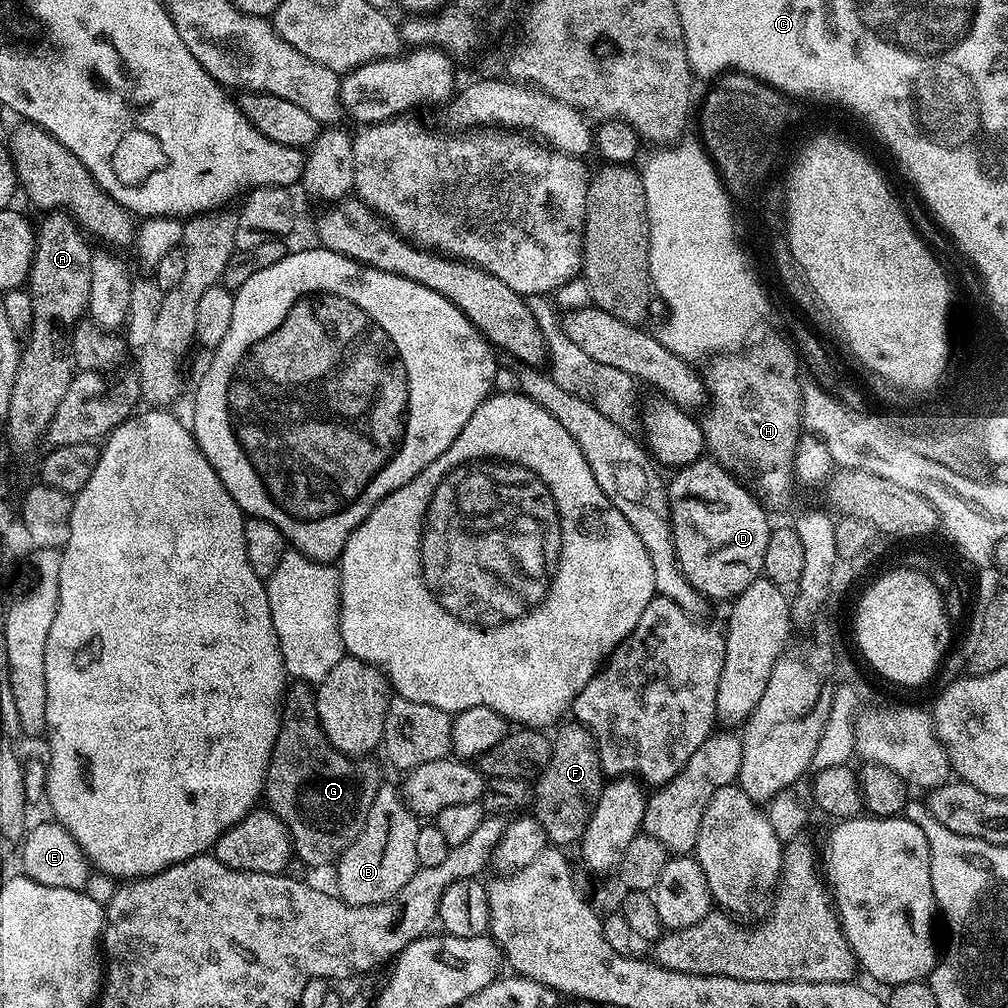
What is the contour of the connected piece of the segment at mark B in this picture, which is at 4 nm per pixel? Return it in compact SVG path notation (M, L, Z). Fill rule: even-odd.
M388 782L381 783L358 838L354 838L354 842L334 865L335 891L340 899L347 904L381 904L394 898L394 894L398 894L398 890L402 890L402 886L406 886L406 882L410 882L416 873L420 826L421 821L408 807L401 789Z

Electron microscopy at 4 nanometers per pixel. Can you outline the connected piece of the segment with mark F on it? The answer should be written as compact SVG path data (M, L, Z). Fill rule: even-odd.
M575 722L563 724L555 729L556 736L551 737L550 762L546 762L530 792L530 816L537 820L547 839L556 846L575 845L583 838L606 783L590 730Z

